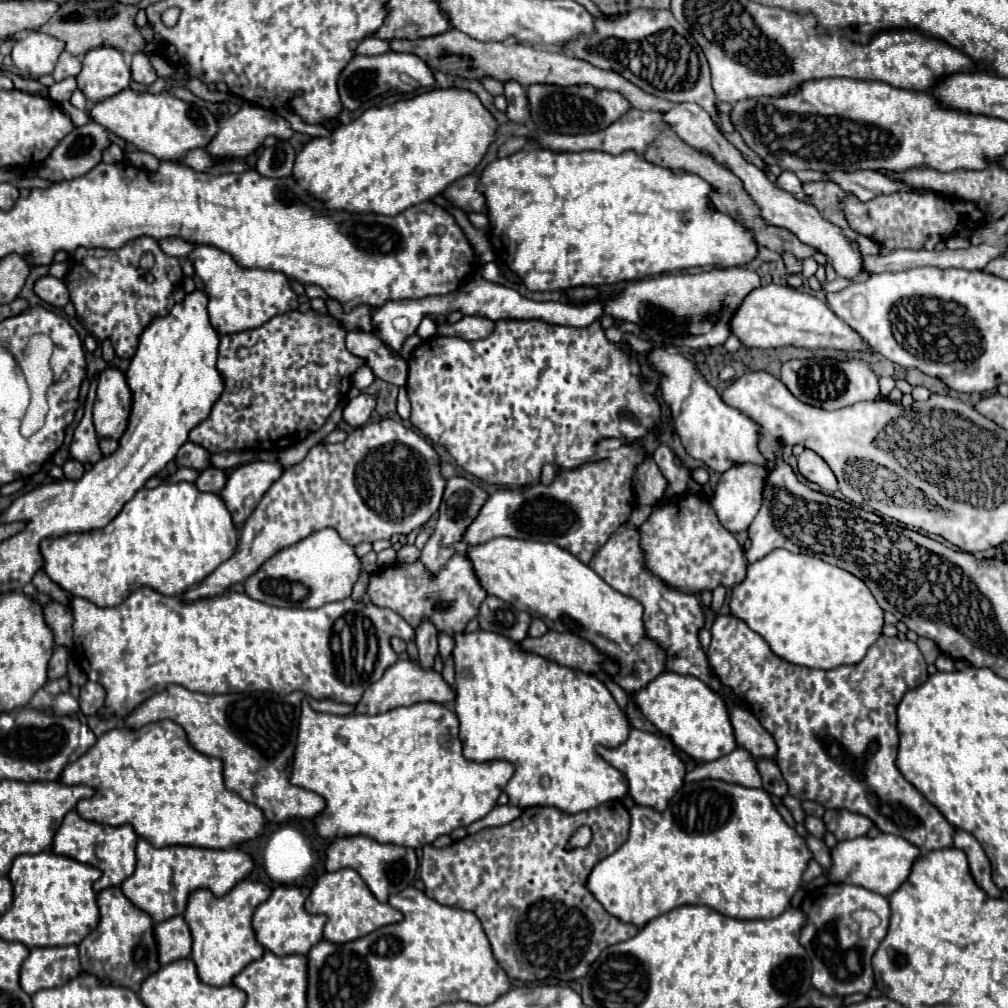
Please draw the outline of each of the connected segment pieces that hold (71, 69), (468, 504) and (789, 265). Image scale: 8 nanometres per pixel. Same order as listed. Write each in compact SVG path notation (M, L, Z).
M63 51L59 55L59 61L57 61L55 69L53 69L53 77L55 77L55 81L63 81L63 79L67 79L71 75L77 75L79 71L81 71L79 57L73 57L73 55L69 55L69 53Z
M451 477L447 481L445 493L443 493L443 501L441 501L441 507L439 507L437 525L435 525L433 535L429 537L427 545L421 549L421 563L425 565L425 569L429 573L441 571L443 565L451 559L451 555L455 553L455 543L461 539L465 529L475 521L475 517L481 511L481 507L485 505L487 497L489 495L479 485L475 485L473 481L469 481L465 477Z
M785 253L783 255L783 267L785 267L785 271L791 275L791 273L801 273L801 259L799 257L793 257L791 253Z

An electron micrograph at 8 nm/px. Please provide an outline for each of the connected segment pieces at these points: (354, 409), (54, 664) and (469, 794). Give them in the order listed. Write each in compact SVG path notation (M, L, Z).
M357 395L349 399L349 403L343 409L343 423L351 425L353 429L365 425L373 407L375 407L375 399L371 395Z
M57 647L51 661L49 661L49 679L59 679L67 675L67 649Z
M303 701L303 713L299 721L299 735L291 765L289 781L297 787L303 787L307 791L313 791L325 799L325 809L313 817L313 825L321 837L333 839L333 837L349 837L349 835L367 835L381 843L393 843L393 845L405 845L405 847L425 847L433 843L441 835L449 835L457 827L467 827L479 819L483 819L495 805L497 799L507 785L507 781L513 777L515 767L509 761L469 761L461 753L461 741L459 741L459 721L453 711L449 711L445 705L439 703L415 703L409 707L395 707L381 715L331 715L331 713L319 713L309 707L307 701Z

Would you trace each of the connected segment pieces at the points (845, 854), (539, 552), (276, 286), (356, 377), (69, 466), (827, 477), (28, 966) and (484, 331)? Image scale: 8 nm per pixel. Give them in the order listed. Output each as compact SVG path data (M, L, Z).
M879 833L877 837L857 837L837 841L831 849L831 867L825 871L831 883L853 883L883 897L889 897L909 875L911 863L919 857L919 849L897 835Z
M495 537L485 545L475 545L465 553L473 563L475 575L485 589L487 595L499 597L505 603L513 603L517 609L525 609L531 617L543 619L549 629L559 633L575 633L581 639L591 641L601 653L607 653L613 661L621 665L621 673L615 677L615 683L621 685L627 693L635 693L645 687L651 679L655 679L665 669L665 653L649 639L645 639L643 631L643 605L631 597L621 595L613 587L609 587L591 567L581 563L569 551L553 545L553 543L537 543L513 537Z
M197 245L189 259L197 277L205 283L205 293L209 297L209 319L221 335L261 327L271 317L297 309L297 295L293 293L285 273L271 269L245 269L237 265L229 253L211 245Z
M363 365L357 369L357 373L353 373L351 379L353 379L353 387L357 387L361 391L375 381L375 373L373 373L373 369L369 369L369 365Z
M67 459L67 463L63 465L63 473L65 473L67 479L79 479L85 473L85 469L83 469L83 465L79 461Z
M805 449L797 457L797 473L803 479L819 485L819 489L825 495L833 495L837 491L837 477L835 477L835 473L829 469L825 459L819 457L817 453L813 453L811 449Z
M77 945L69 947L37 947L21 965L19 983L27 995L39 989L65 985L81 971Z
M463 317L461 321L453 323L453 325L441 325L439 327L439 335L457 335L463 339L481 339L481 337L489 337L489 333L493 333L493 325L495 321L489 321L487 317Z

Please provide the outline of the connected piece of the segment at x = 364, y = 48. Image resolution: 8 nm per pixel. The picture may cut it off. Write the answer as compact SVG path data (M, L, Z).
M369 39L369 41L363 41L355 53L357 55L381 55L383 51L387 51L387 43L383 39Z

